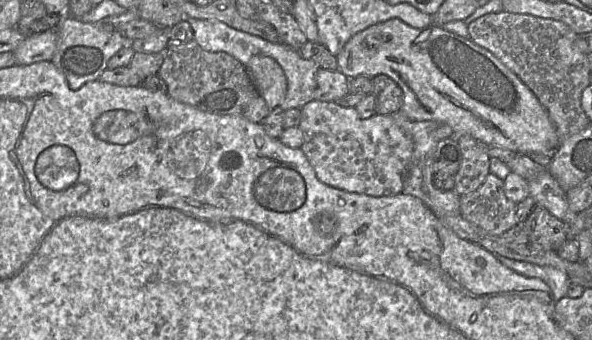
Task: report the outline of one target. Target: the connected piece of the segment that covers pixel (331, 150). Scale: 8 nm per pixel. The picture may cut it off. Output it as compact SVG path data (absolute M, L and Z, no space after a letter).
M319 100L310 101L301 111L298 126L303 132L304 142L300 148L321 182L374 197L394 196L402 192L414 144L395 123L393 116L375 114L362 119L355 107Z

